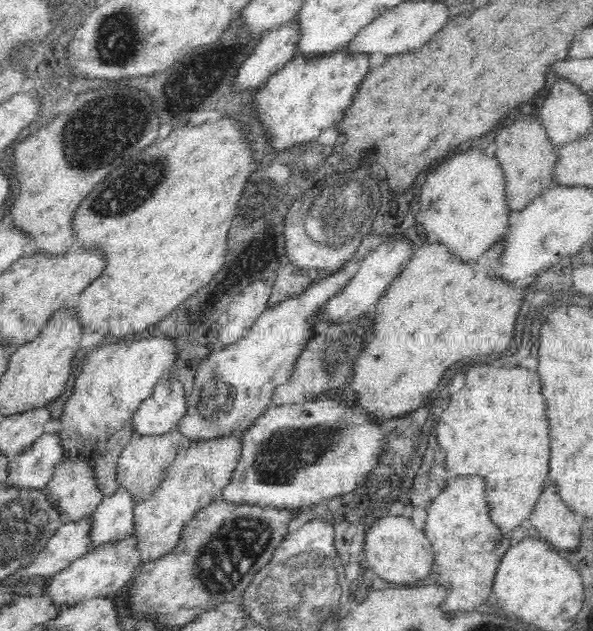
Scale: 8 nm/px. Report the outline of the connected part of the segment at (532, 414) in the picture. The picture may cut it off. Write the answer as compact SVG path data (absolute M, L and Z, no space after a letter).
M489 365L471 367L465 371L463 387L451 395L449 407L441 413L435 427L437 443L445 451L447 469L453 469L459 475L481 475L485 479L489 517L503 533L511 533L513 529L527 525L529 513L532 512L548 475L549 429L545 401L539 391L542 391L542 384L535 371L519 367L495 369Z

